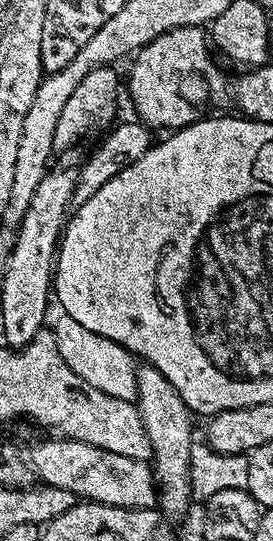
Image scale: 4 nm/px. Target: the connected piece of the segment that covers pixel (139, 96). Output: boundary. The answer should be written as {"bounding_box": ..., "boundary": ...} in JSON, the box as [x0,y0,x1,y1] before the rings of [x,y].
{"bounding_box":[125,27,227,130],"boundary":[[[202,27],[171,29],[144,45],[134,53],[131,73],[125,76],[125,92],[131,95],[134,115],[152,130],[178,130],[204,119],[211,92],[219,96],[227,88],[227,76],[211,61],[211,56]]]}

